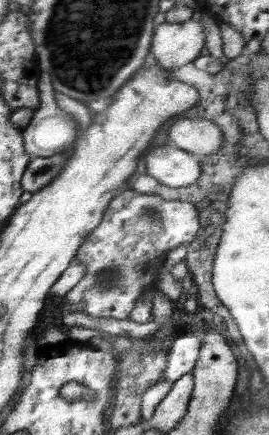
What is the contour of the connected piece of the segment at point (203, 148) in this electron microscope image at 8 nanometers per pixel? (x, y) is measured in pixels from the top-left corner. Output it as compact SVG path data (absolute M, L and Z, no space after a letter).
M182 115L168 128L168 138L172 145L197 156L216 153L224 139L215 122Z

